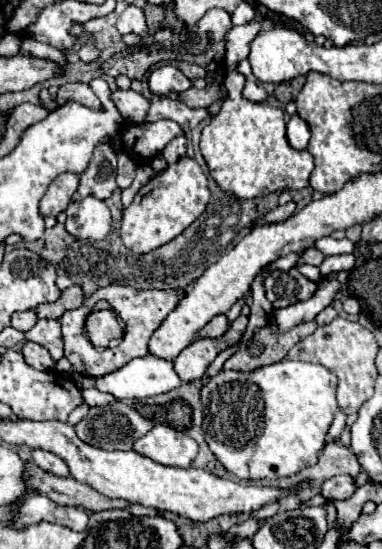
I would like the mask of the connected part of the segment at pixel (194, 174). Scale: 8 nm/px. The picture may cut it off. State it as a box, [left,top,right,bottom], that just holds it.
[120,158,210,254]

